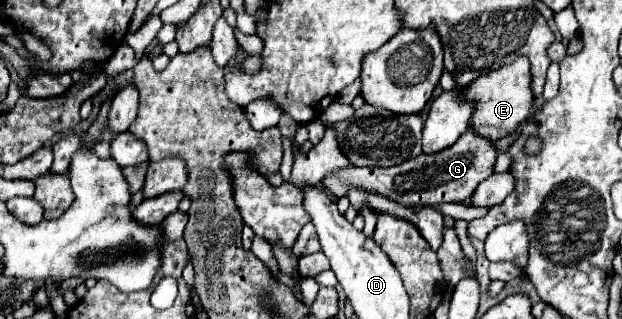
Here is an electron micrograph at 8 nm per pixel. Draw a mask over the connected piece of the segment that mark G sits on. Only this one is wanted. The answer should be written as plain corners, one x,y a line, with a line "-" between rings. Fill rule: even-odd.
468,130
464,132
464,136
460,136
460,140
456,140
456,144
440,152
420,154
392,168
352,168
352,170
336,172
332,176
326,176
324,184
336,198
346,196
344,188
348,188
348,184
354,184
354,186
362,186
366,190
378,192
404,206
464,202
474,194
480,182
484,182
490,174
494,174
496,156
498,156
496,142

